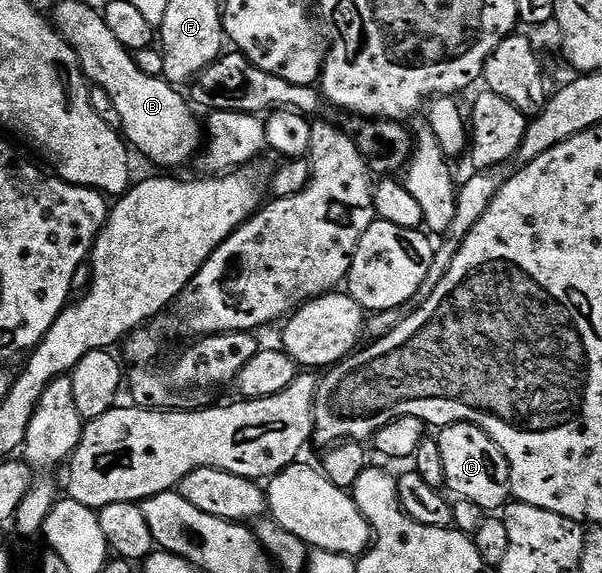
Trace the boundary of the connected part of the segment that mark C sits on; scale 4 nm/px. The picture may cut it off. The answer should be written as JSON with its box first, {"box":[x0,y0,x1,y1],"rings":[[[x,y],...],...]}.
{"box":[436,424,512,510],"rings":[[[451,424],[439,432],[442,433],[437,433],[436,439],[443,459],[446,488],[454,491],[455,497],[476,502],[476,506],[484,510],[505,509],[512,500],[510,463],[504,458],[500,446],[496,446],[489,434],[474,424]]]}

